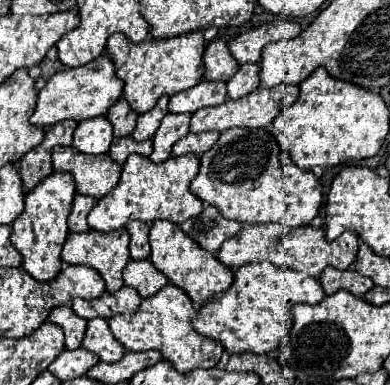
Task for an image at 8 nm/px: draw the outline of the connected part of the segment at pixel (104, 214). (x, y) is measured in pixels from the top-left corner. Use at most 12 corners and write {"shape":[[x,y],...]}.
{"shape":[[130,155],[88,215],[94,231],[128,221],[182,223],[202,211],[188,189],[196,155]]}

